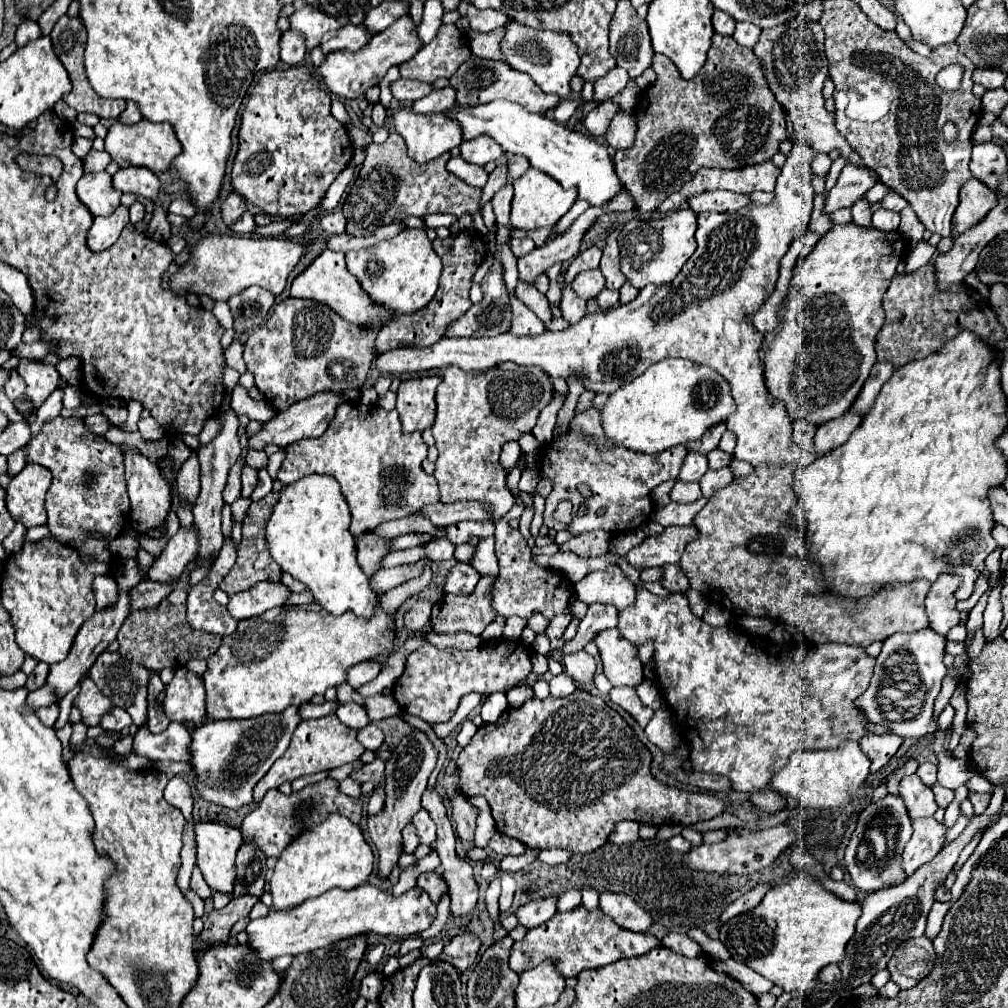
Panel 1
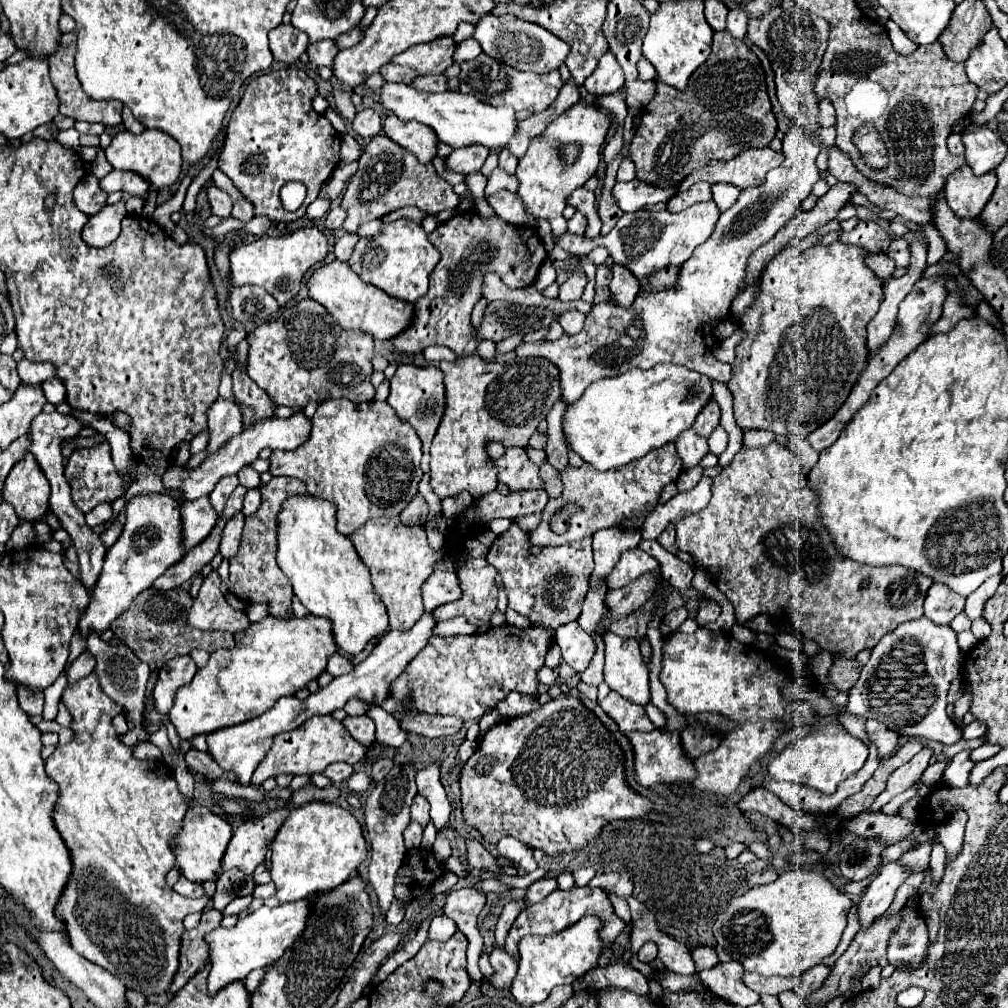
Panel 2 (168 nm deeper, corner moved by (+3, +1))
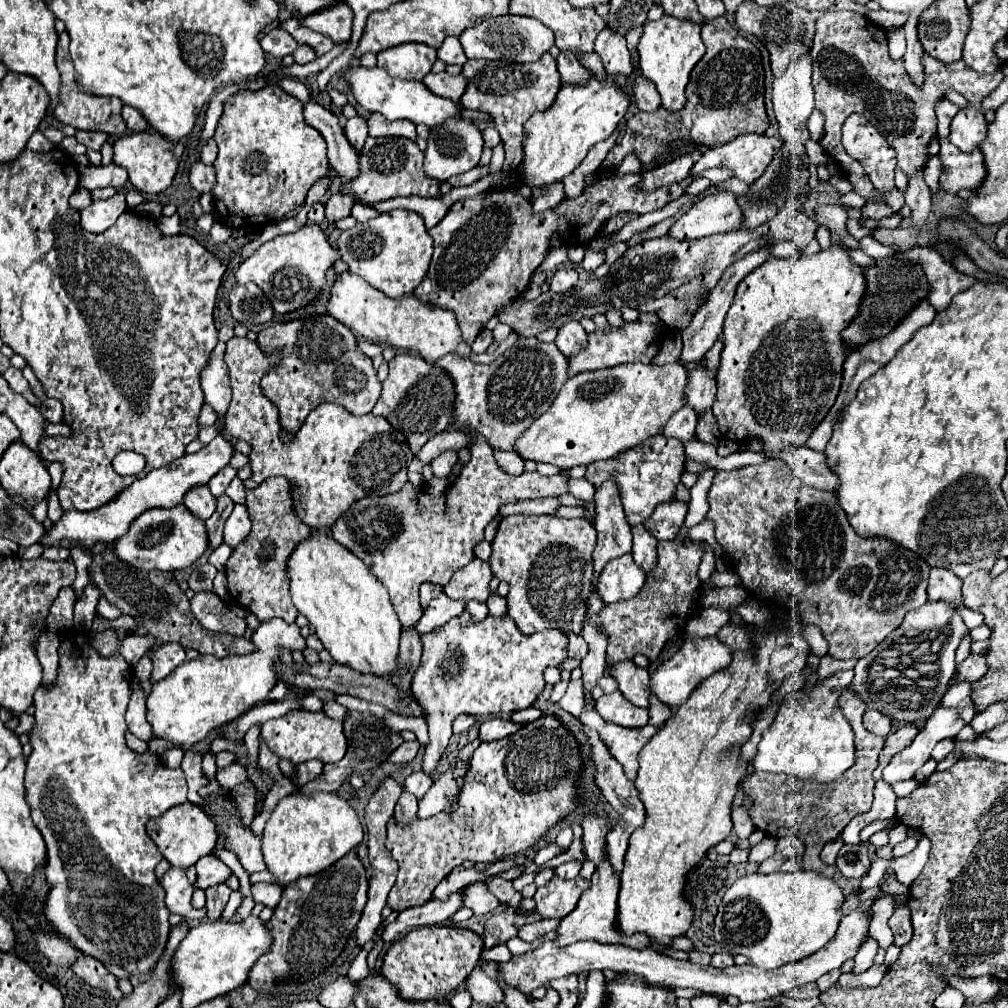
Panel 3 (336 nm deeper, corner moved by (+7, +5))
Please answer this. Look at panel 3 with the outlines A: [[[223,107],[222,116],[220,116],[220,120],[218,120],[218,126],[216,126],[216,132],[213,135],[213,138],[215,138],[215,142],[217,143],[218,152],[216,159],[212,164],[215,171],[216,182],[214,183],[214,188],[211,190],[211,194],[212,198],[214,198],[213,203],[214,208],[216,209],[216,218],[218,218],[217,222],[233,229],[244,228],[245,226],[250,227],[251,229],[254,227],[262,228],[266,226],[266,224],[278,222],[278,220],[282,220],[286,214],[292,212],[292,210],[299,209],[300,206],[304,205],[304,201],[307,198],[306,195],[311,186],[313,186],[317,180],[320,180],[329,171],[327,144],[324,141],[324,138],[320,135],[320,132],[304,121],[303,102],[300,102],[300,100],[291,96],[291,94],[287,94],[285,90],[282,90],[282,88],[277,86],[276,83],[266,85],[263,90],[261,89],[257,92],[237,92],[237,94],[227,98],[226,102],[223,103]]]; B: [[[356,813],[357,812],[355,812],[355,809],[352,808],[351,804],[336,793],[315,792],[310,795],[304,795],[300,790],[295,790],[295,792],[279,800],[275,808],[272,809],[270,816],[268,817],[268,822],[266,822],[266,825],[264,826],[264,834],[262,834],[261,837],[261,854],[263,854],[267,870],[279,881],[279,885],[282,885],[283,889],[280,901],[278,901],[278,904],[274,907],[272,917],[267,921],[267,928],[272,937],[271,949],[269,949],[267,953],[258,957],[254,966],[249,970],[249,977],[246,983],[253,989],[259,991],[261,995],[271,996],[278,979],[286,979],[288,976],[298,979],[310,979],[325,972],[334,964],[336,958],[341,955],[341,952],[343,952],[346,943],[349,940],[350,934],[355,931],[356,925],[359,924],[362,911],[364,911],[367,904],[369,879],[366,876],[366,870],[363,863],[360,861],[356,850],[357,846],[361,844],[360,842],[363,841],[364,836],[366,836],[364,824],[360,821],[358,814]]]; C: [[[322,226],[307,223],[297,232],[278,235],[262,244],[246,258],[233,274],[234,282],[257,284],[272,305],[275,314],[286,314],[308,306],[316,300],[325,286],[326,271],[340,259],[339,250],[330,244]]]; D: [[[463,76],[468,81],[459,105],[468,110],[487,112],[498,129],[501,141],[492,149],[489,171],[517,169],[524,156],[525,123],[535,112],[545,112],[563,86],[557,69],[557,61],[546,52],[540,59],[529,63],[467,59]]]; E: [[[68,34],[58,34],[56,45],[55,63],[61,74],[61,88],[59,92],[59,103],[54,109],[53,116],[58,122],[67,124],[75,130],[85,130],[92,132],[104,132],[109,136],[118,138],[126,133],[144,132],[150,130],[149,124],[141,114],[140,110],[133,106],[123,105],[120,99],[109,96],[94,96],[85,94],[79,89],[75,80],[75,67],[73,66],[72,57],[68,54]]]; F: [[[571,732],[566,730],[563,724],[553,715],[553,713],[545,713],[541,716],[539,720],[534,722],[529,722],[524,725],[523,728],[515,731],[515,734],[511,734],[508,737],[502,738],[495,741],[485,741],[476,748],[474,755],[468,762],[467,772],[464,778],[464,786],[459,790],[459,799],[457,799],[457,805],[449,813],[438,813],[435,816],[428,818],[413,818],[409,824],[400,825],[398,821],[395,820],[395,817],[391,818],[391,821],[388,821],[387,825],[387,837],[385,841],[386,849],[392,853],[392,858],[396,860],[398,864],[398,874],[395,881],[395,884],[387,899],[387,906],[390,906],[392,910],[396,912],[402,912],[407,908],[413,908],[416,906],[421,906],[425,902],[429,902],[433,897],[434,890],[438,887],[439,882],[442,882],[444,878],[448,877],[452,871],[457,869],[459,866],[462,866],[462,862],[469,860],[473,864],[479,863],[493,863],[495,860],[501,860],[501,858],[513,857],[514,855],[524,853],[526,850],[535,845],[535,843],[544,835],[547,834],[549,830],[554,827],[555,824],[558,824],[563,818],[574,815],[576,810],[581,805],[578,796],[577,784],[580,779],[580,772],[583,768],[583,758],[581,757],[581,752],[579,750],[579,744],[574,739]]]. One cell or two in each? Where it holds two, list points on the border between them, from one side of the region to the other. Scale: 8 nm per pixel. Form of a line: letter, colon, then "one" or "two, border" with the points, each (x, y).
A: one
B: two, border (355, 849), (352, 848), (347, 851), (326, 869), (311, 875), (298, 877), (283, 887)
C: one
D: two, border (501, 140), (504, 148), (503, 168)
E: two, border (123, 105), (120, 115), (128, 131)
F: one

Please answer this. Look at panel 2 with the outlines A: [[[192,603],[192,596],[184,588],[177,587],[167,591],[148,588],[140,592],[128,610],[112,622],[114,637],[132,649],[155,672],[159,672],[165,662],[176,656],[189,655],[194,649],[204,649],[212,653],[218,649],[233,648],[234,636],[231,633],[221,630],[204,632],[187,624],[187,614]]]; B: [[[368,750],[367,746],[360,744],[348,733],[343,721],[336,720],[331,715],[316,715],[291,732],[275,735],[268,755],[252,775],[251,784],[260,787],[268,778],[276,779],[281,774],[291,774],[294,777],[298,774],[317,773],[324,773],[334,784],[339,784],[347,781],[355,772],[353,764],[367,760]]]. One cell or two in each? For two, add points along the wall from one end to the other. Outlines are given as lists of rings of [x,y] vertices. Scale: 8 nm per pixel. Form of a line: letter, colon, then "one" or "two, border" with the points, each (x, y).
A: one
B: two, border (351, 765), (345, 762), (335, 762), (329, 765), (324, 772)

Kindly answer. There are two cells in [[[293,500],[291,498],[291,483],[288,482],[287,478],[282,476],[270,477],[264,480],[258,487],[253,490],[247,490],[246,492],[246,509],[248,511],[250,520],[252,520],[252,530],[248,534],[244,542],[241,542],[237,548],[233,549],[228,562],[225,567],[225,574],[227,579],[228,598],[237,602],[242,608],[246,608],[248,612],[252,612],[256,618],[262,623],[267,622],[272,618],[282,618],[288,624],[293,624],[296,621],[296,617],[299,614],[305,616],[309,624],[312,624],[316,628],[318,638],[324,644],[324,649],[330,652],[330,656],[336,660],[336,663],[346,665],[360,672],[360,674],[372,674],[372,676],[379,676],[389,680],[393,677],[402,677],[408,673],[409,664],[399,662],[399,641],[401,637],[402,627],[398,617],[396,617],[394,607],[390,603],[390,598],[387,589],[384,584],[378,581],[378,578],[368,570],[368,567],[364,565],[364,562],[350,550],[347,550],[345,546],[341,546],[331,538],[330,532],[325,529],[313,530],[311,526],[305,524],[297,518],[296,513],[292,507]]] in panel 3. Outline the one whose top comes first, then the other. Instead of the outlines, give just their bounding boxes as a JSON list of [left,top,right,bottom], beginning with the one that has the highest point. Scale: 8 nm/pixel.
[[226,476,314,624],[288,529,409,680]]

